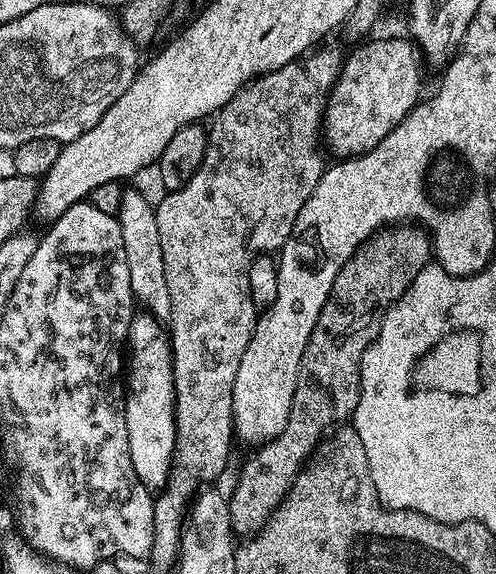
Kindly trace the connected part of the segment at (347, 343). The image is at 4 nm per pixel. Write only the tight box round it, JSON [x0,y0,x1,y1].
[228,224,433,535]

